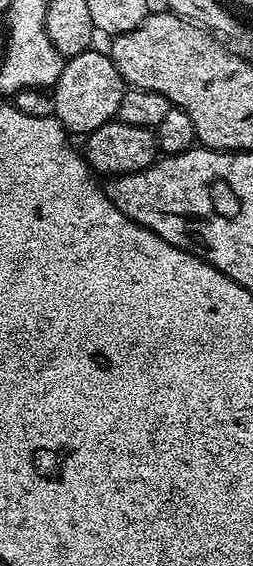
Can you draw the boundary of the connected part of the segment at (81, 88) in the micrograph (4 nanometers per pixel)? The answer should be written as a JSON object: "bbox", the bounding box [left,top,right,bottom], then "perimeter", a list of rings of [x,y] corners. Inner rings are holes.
{"bbox":[53,49,125,137],"perimeter":[[[88,49],[80,55],[70,56],[64,62],[63,72],[53,86],[55,108],[53,114],[64,131],[72,136],[86,137],[101,129],[101,125],[112,122],[118,116],[125,84],[121,73],[113,65],[110,54],[103,55],[96,49]]]}

